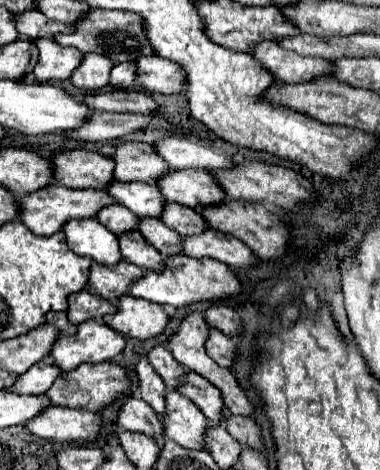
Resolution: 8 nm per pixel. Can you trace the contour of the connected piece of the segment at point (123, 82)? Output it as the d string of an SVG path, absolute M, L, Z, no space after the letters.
M123 62L115 64L111 70L111 84L115 88L131 88L135 84L135 62Z

